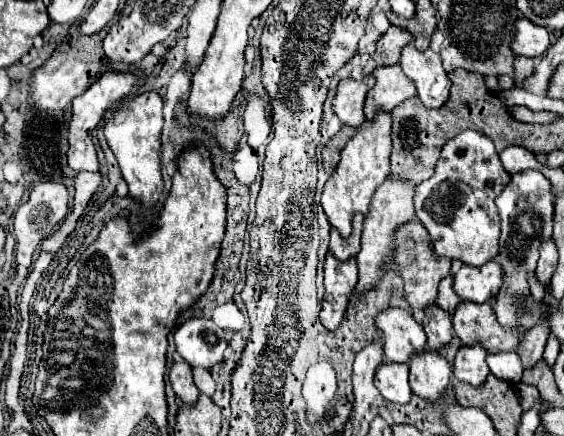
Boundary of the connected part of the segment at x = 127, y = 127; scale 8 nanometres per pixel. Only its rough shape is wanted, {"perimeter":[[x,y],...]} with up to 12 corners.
{"perimeter":[[145,92],[105,124],[129,194],[161,192],[163,100]]}

